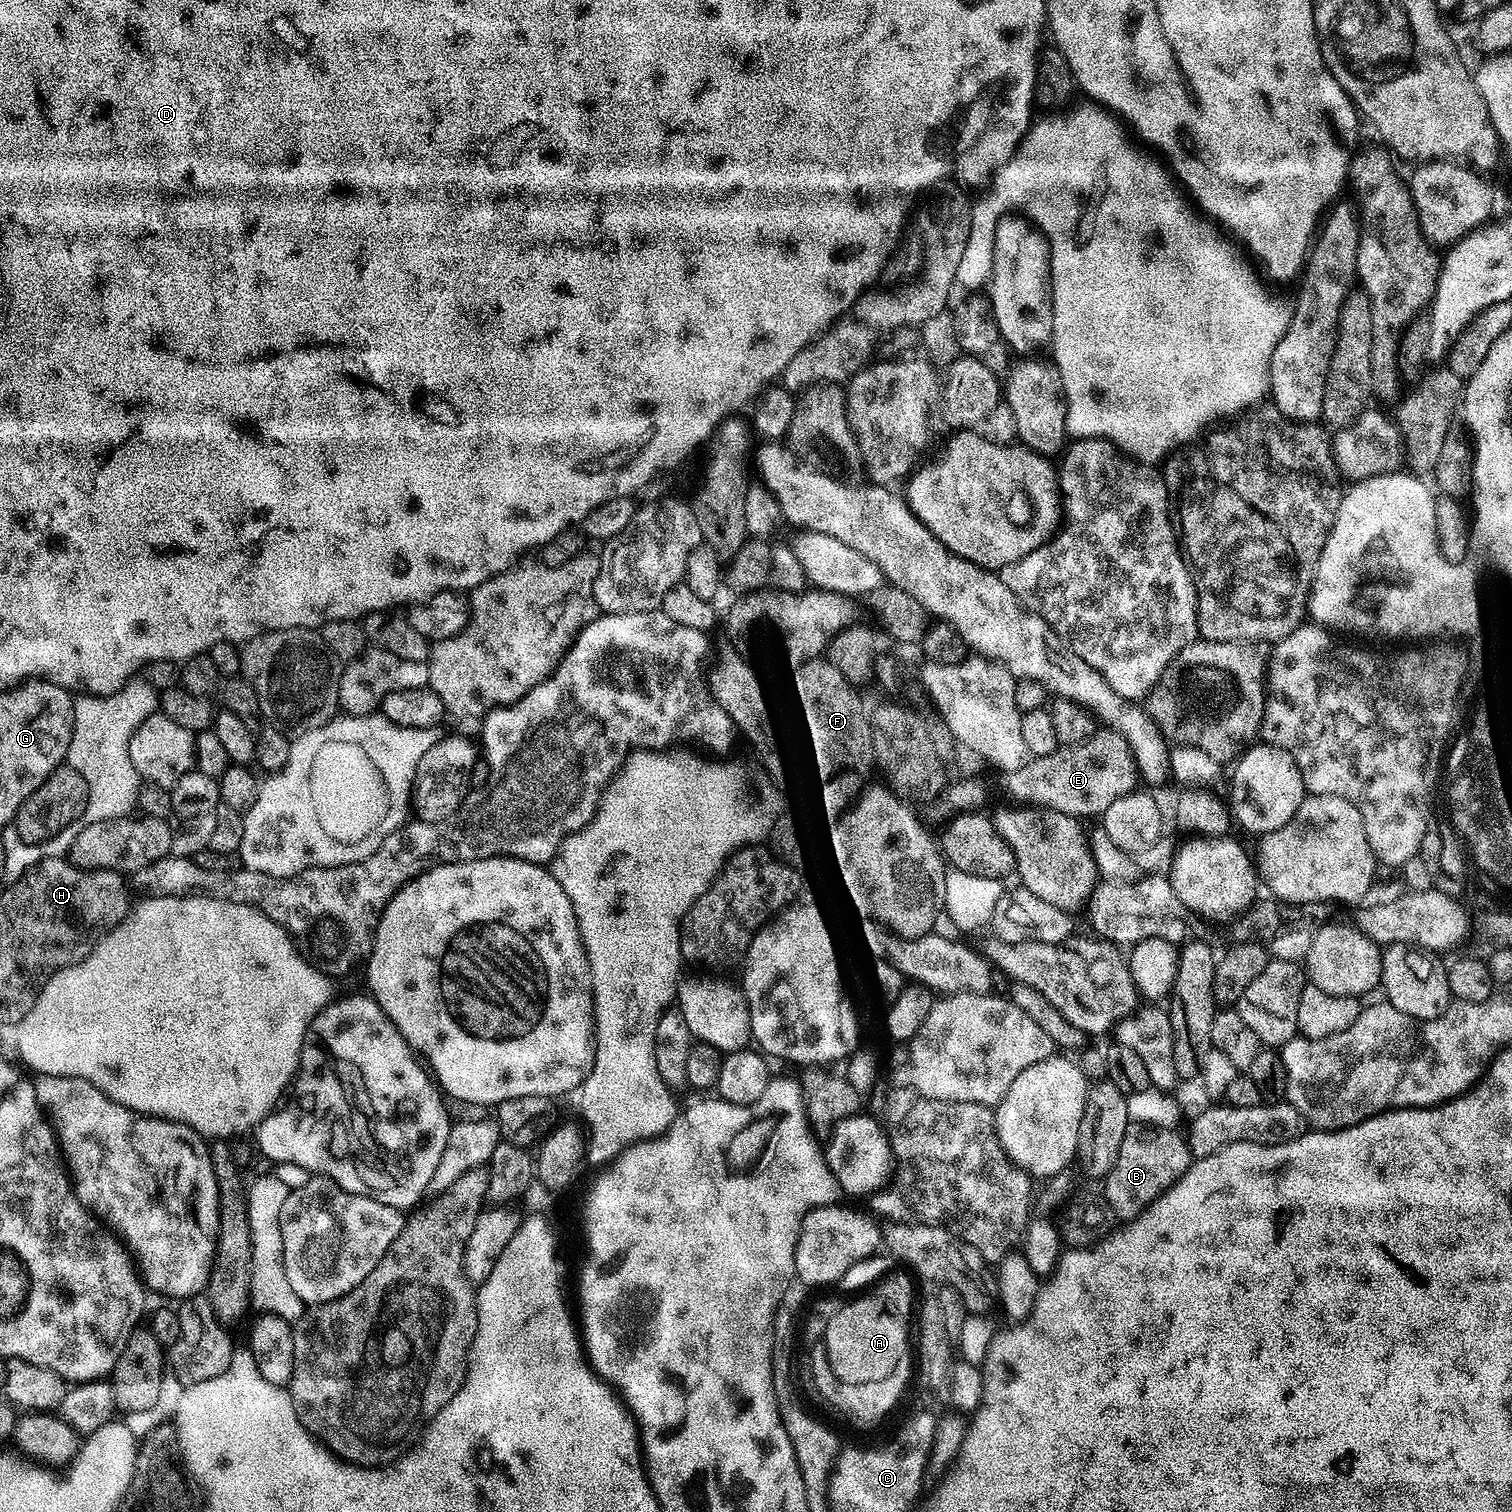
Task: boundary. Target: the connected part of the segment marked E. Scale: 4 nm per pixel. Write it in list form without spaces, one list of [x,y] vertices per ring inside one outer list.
[[[1109,730],[1097,731],[1081,744],[1063,745],[1054,754],[1029,759],[1009,780],[1012,781],[1008,788],[1020,799],[1017,801],[1077,818],[1099,817],[1110,802],[1138,788],[1138,773],[1131,748],[1122,734]]]

